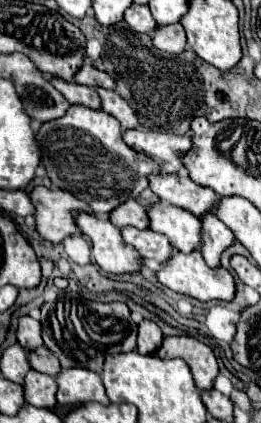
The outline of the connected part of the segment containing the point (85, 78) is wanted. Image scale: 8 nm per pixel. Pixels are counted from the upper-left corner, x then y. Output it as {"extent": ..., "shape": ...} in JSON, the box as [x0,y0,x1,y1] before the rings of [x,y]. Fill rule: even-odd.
{"extent":[75,62,115,90],"shape":[[[85,62],[83,68],[77,72],[75,82],[77,82],[77,84],[83,84],[83,86],[93,86],[93,88],[115,90],[115,80],[113,80],[107,72],[101,72],[101,70],[97,70],[95,66],[91,66],[89,62]]]}

